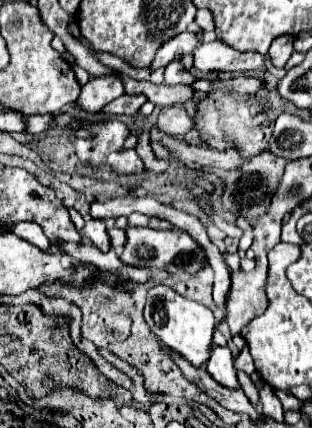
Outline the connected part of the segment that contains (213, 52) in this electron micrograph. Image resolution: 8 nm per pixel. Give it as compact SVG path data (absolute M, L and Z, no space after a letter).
M221 40L201 42L195 56L195 68L201 72L225 70L225 72L245 72L245 70L259 70L265 66L263 54L257 52L237 52Z

